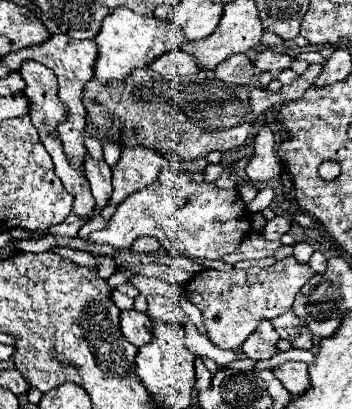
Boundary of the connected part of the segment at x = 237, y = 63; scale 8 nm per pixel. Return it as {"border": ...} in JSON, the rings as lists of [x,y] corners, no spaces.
{"border":[[[232,54],[228,60],[218,64],[214,74],[222,82],[248,84],[252,80],[252,76],[256,74],[256,68],[254,68],[254,64],[252,64],[248,54]]]}

